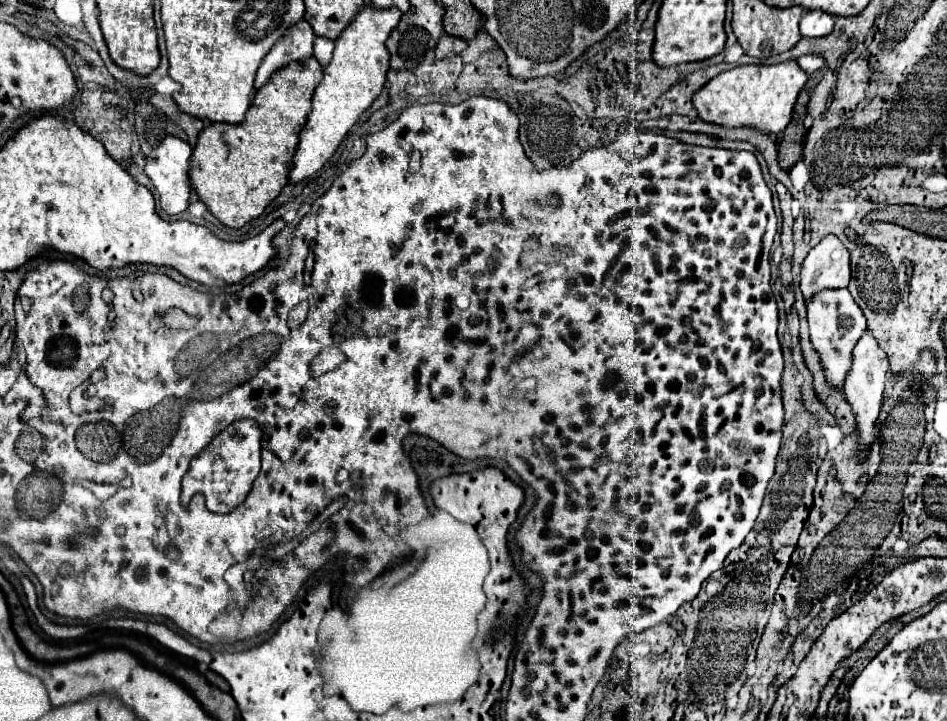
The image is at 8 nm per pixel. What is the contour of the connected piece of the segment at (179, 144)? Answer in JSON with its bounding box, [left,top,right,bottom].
[146,136,192,214]

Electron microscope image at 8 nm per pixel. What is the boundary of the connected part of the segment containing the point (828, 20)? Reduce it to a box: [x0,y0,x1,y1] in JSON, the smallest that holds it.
[800,10,834,38]

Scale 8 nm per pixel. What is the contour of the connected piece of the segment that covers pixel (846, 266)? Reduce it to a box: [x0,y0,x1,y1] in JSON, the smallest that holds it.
[800,234,850,302]

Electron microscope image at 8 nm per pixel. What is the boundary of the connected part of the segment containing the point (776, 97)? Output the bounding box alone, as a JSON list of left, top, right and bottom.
[692,60,808,134]

